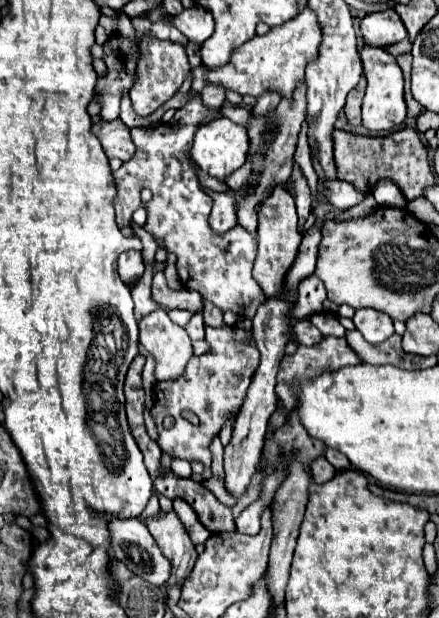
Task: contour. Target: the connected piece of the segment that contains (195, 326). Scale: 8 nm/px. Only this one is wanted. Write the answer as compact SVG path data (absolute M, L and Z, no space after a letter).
M196 312L192 316L192 320L186 324L186 332L192 340L202 340L202 334L204 334L204 322L202 322L202 314Z

